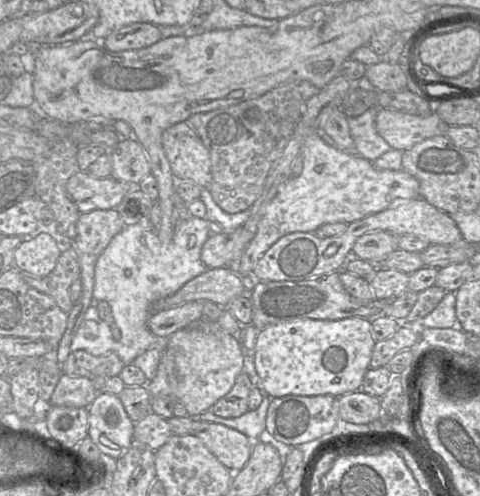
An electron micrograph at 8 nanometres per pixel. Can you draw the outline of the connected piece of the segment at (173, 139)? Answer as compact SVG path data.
M182 121L167 128L161 141L175 180L187 179L207 188L211 181L210 154L195 130Z

